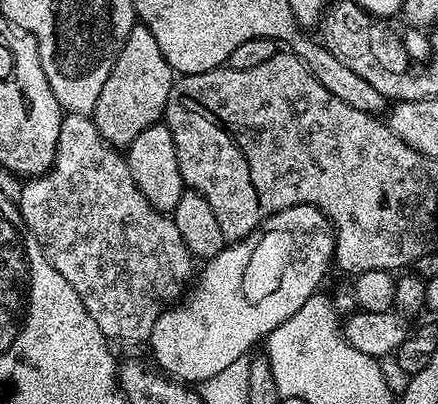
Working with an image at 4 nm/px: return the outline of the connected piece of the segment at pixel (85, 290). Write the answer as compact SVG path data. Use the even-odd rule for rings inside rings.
M64 113L61 136L57 140L53 164L45 173L28 177L23 182L23 191L17 199L17 205L28 232L41 244L43 255L49 260L49 264L53 264L53 268L57 268L57 272L61 272L61 276L65 276L65 280L69 280L69 284L73 284L73 292L77 292L77 296L81 296L81 304L85 304L89 316L93 316L93 320L97 320L97 328L101 328L101 332L108 340L115 341L116 338L119 342L146 343L153 332L153 324L157 324L157 320L166 310L176 305L184 297L185 291L196 273L196 259L192 258L189 248L185 248L185 240L181 240L181 232L177 232L174 217L170 213L153 208L153 204L149 204L149 200L145 200L141 188L137 188L137 184L129 172L126 157L110 142L104 140L101 132L95 126L94 117L86 114Z

